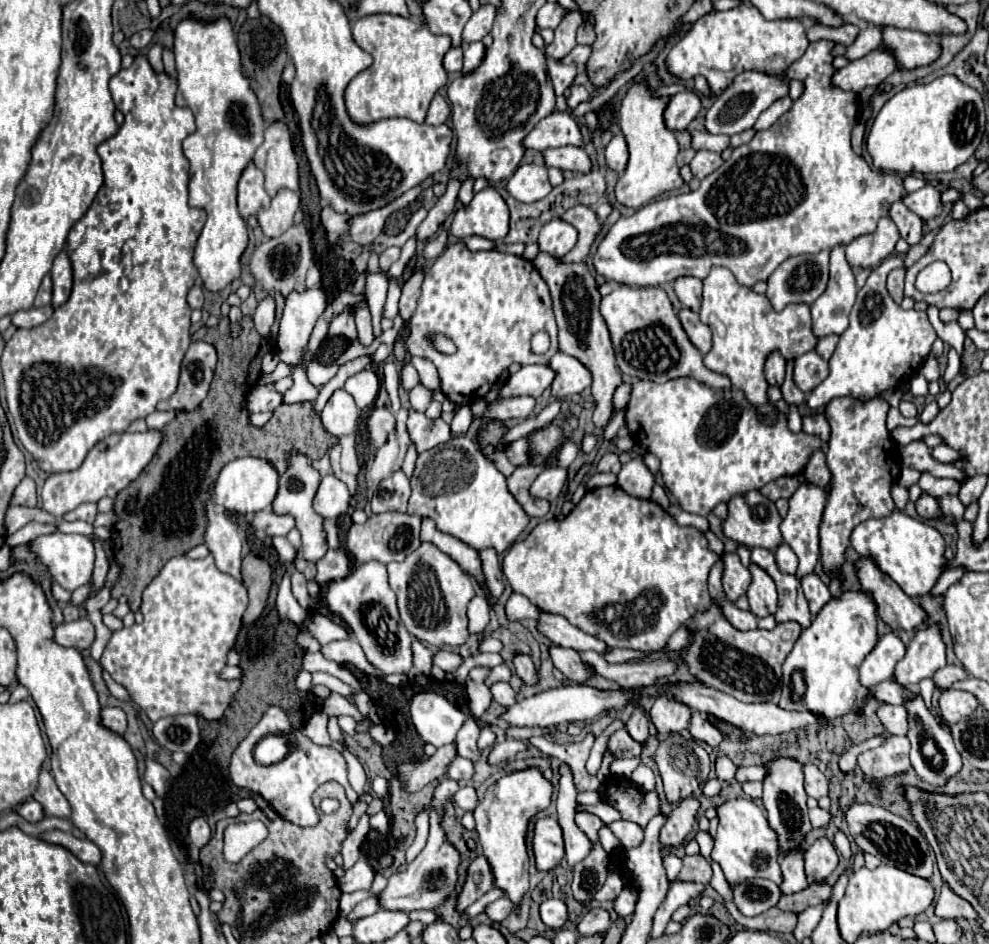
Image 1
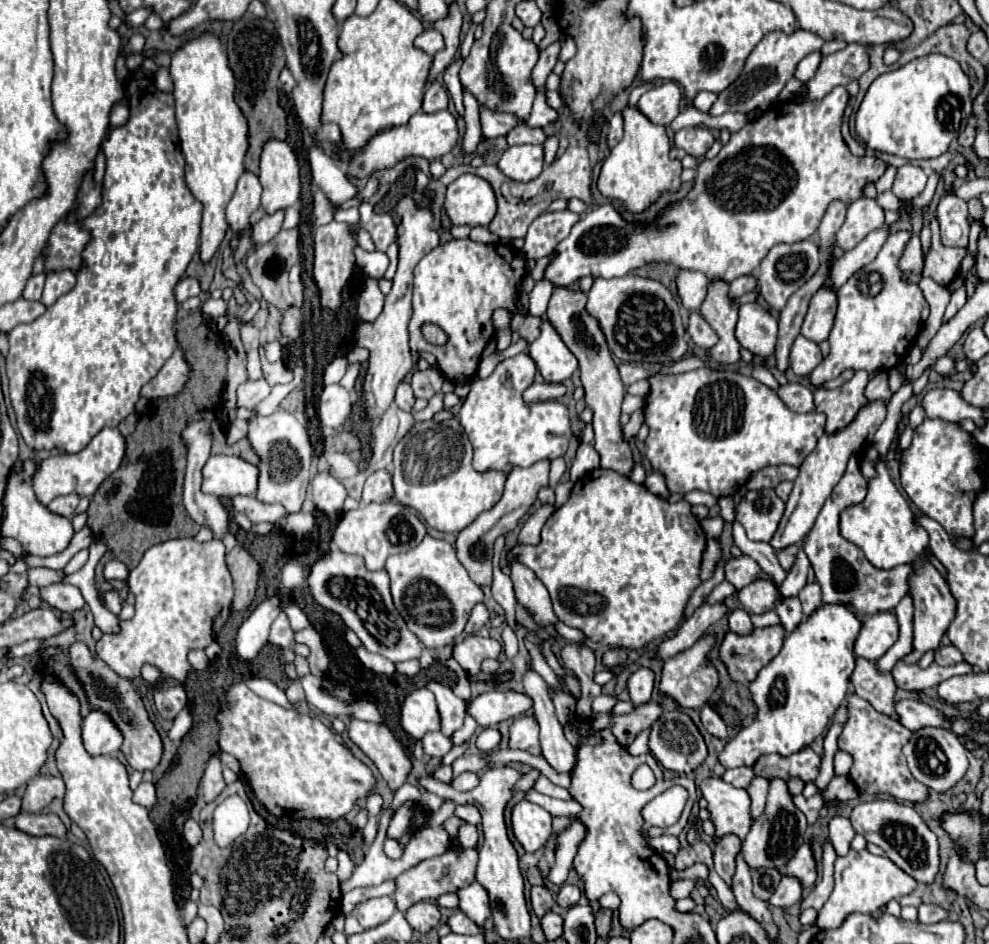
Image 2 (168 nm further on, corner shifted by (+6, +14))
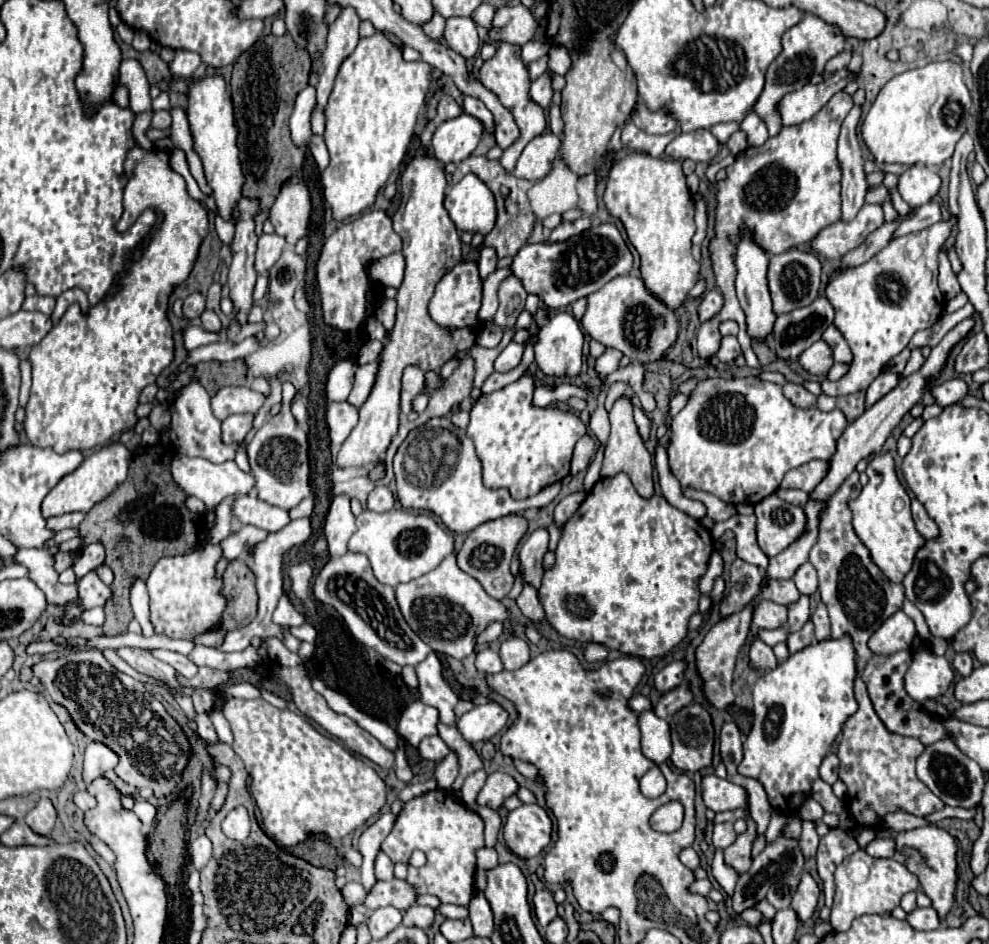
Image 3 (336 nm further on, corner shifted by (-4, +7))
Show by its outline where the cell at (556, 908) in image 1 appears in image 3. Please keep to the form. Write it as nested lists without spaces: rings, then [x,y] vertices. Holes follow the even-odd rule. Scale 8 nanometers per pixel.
[[[541,890],[535,894],[533,898],[533,906],[535,906],[535,916],[539,920],[541,926],[547,926],[553,918],[559,916],[557,912],[557,902],[553,900],[551,890]]]

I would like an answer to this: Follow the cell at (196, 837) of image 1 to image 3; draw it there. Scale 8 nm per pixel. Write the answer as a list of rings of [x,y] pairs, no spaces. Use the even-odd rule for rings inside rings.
[[[199,836],[189,844],[189,852],[191,852],[191,862],[201,870],[209,858],[211,858],[211,840],[207,836]]]

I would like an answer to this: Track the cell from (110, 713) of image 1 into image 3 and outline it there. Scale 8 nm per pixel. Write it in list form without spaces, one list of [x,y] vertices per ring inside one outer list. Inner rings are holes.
[[[89,742],[85,748],[85,762],[83,762],[83,778],[91,782],[103,776],[107,770],[113,770],[119,764],[119,756],[101,742]]]

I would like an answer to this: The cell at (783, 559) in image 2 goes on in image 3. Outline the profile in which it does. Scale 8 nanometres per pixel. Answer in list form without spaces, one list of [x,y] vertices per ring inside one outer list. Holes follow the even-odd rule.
[[[805,562],[803,566],[799,566],[793,576],[793,582],[801,594],[813,594],[817,590],[817,572],[815,572],[813,564]]]

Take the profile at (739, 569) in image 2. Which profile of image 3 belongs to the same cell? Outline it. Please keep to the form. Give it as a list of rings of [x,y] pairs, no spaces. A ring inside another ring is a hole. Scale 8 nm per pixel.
[[[763,578],[761,580],[761,598],[769,598],[779,604],[789,604],[799,598],[799,590],[795,588],[793,580]]]

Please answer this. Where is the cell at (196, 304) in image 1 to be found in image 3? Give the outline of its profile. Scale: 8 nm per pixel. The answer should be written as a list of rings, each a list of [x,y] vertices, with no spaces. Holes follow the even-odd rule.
[[[193,292],[183,300],[185,318],[199,318],[203,310],[205,310],[205,296],[201,292]]]

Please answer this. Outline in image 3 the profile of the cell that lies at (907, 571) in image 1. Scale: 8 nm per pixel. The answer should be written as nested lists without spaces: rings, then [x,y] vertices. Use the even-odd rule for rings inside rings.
[[[889,452],[873,454],[869,458],[867,476],[869,484],[863,488],[859,498],[851,500],[849,504],[853,512],[853,528],[859,540],[869,548],[871,558],[879,566],[879,570],[891,582],[901,582],[911,570],[915,554],[925,544],[925,538],[917,532],[915,522],[911,518],[911,500],[895,474],[893,456]]]

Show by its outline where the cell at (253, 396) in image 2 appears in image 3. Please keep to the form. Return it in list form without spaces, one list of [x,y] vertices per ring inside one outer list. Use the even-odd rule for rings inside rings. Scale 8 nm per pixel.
[[[237,386],[237,388],[221,388],[213,400],[211,400],[211,408],[215,412],[215,418],[225,420],[231,414],[255,414],[265,402],[265,396],[245,388],[245,386]]]

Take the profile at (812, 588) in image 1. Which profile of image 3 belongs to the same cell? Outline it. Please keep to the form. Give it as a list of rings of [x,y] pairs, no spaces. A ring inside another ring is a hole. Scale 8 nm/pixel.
[[[819,602],[819,606],[815,608],[811,620],[815,624],[815,638],[817,640],[829,638],[829,634],[831,634],[831,630],[829,630],[829,612],[827,612],[827,606],[823,602]]]

